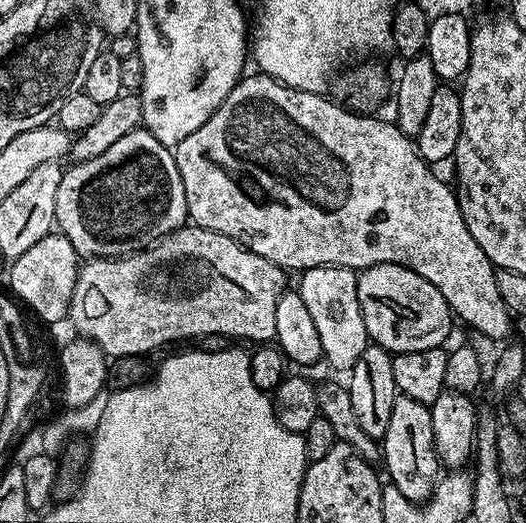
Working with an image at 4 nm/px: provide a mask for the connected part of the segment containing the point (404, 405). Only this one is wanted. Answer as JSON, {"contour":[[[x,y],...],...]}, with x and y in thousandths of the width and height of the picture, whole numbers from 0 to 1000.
{"contour":[[[757,757],[751,780],[743,780],[743,811],[736,811],[728,839],[730,891],[740,904],[738,920],[759,933],[774,956],[806,964],[823,946],[835,912],[835,885],[816,778],[797,772],[793,765]]]}

